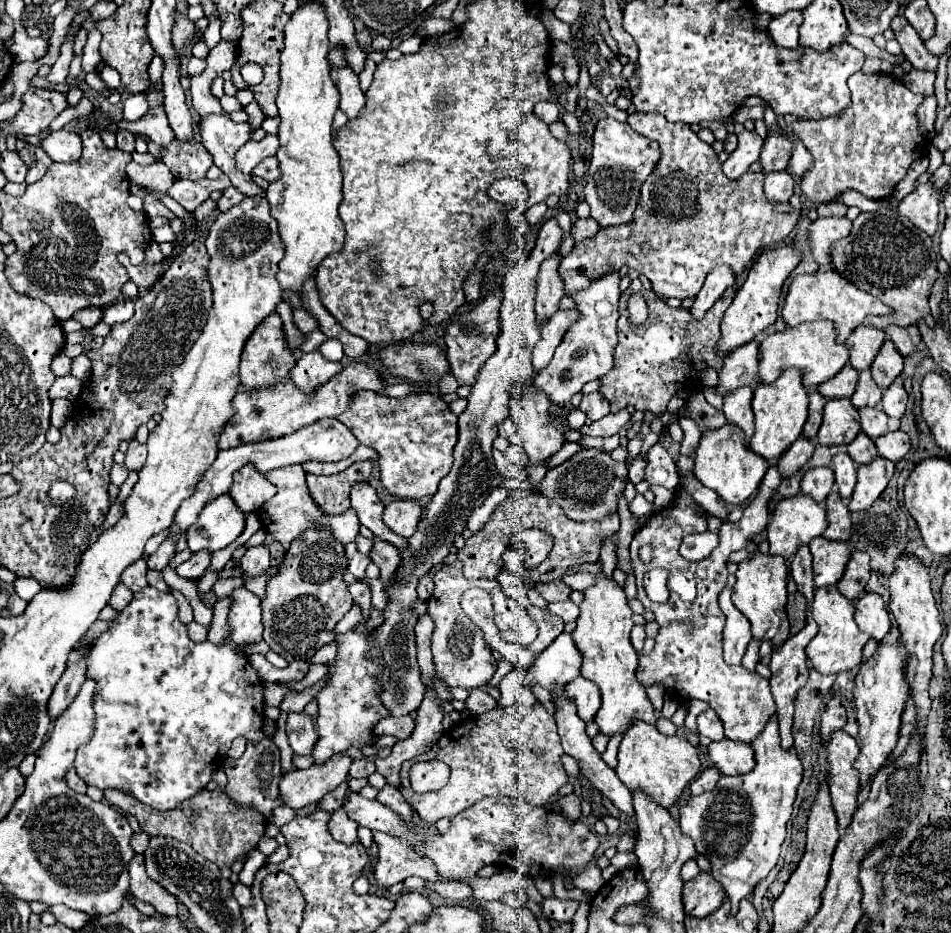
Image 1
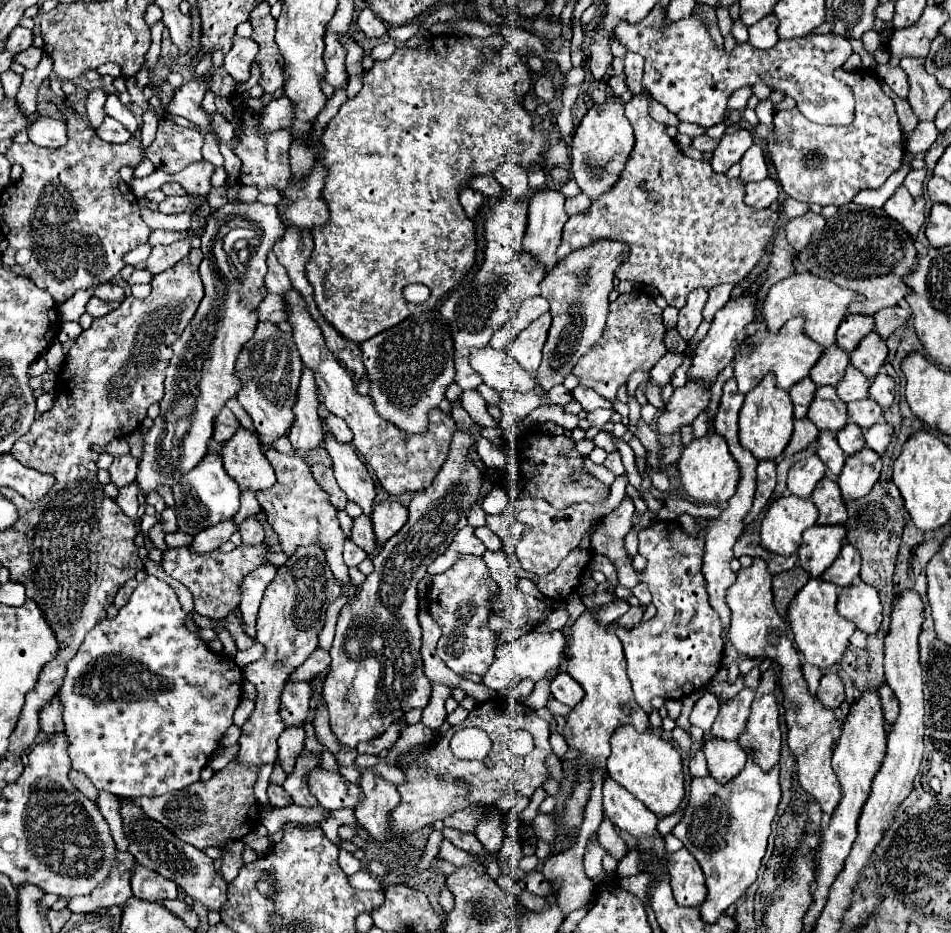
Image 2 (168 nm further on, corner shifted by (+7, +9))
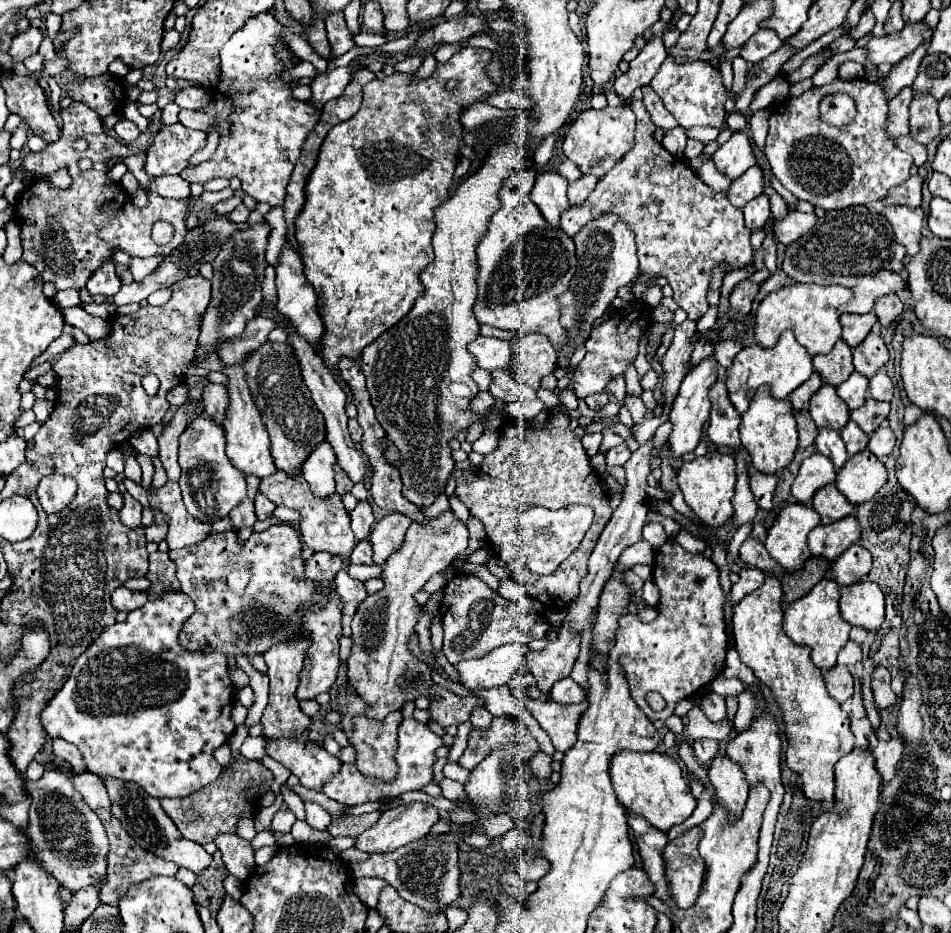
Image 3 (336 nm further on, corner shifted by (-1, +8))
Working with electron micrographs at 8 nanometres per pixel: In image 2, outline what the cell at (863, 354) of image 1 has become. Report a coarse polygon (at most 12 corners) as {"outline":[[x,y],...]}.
{"outline":[[845,315],[837,345],[851,353],[873,331],[873,317]]}

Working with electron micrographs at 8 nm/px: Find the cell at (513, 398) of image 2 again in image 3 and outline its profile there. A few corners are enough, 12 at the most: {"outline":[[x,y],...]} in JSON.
{"outline":[[495,370],[489,392],[507,404],[537,400],[537,392]]}

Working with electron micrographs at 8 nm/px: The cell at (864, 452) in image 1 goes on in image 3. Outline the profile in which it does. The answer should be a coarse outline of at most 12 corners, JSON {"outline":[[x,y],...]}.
{"outline":[[849,422],[841,430],[841,438],[849,456],[863,452],[869,436]]}

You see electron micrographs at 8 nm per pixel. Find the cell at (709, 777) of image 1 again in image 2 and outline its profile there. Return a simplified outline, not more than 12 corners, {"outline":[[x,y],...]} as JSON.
{"outline":[[701,749],[689,761],[693,777],[707,777],[707,761]]}

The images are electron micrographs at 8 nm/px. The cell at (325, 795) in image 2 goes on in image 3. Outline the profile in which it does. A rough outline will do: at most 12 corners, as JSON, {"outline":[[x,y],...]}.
{"outline":[[309,740],[267,742],[267,754],[321,792],[341,762]]}

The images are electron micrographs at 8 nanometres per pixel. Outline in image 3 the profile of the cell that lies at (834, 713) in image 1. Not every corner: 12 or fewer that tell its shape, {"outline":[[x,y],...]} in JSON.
{"outline":[[845,666],[825,672],[827,692],[837,702],[853,696],[853,678]]}

